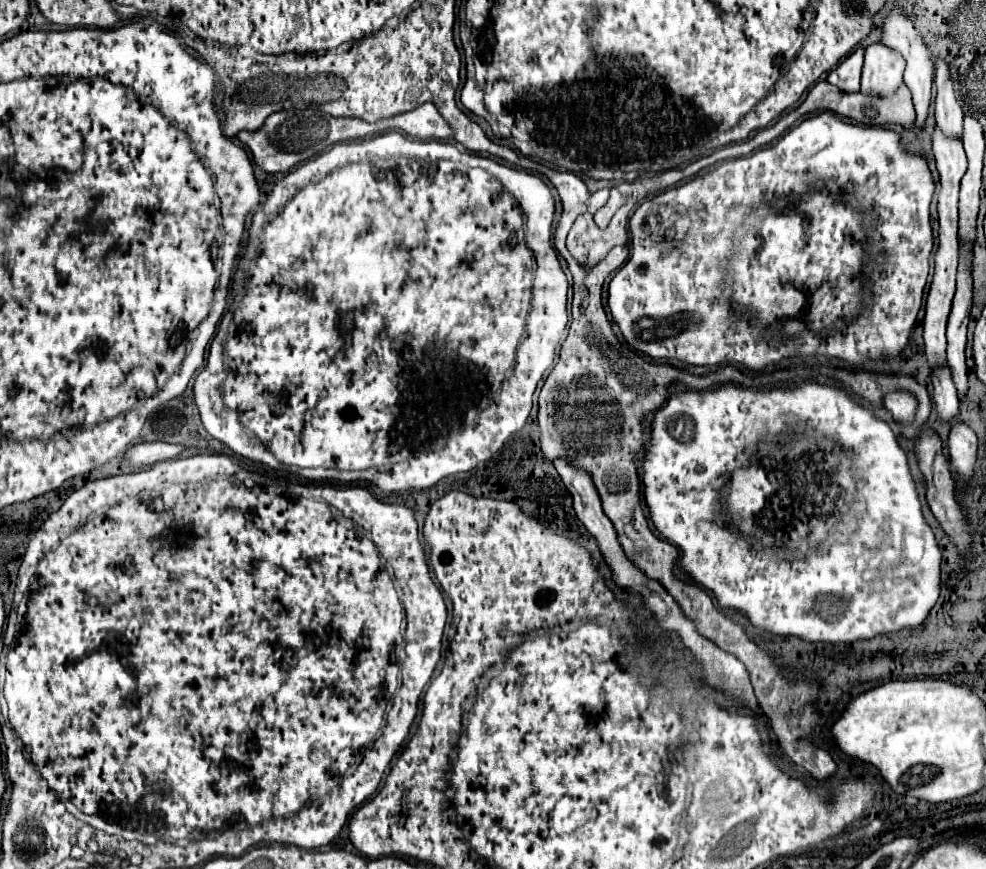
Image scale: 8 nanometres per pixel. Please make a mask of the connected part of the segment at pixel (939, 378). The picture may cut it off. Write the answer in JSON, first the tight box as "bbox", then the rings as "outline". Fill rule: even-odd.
{"bbox":[932,367,960,421],"outline":[[[944,367],[932,375],[932,403],[940,421],[952,421],[958,415],[960,401],[956,399],[956,387],[950,377],[950,369]]]}

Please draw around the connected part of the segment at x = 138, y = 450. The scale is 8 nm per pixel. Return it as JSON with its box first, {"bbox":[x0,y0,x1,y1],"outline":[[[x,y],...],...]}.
{"bbox":[124,441,186,469],"outline":[[[162,441],[138,443],[126,451],[124,461],[132,469],[144,469],[144,467],[152,467],[158,461],[176,459],[182,451],[186,451],[186,447],[170,445],[170,443],[162,443]]]}

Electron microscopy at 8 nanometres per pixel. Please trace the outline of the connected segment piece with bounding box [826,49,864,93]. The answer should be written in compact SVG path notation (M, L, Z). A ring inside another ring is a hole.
M856 49L848 59L844 59L830 75L828 83L836 85L842 91L858 91L860 89L860 71L864 63L864 49Z

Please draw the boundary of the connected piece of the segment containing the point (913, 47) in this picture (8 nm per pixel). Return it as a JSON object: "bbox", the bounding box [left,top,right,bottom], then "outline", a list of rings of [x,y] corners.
{"bbox":[880,7,934,127],"outline":[[[894,7],[882,21],[880,25],[880,43],[892,47],[898,51],[904,61],[906,61],[906,71],[904,71],[904,83],[910,87],[912,97],[914,97],[914,107],[916,107],[916,125],[924,127],[926,115],[928,115],[928,105],[930,105],[930,89],[932,89],[932,73],[934,73],[934,63],[930,57],[930,49],[924,43],[922,35],[918,33],[916,25],[912,23],[910,15],[902,11],[900,7]]]}

